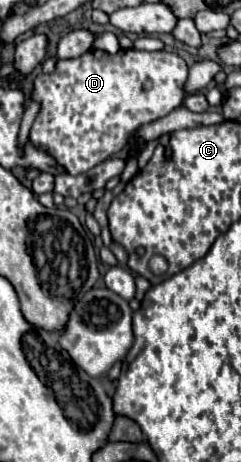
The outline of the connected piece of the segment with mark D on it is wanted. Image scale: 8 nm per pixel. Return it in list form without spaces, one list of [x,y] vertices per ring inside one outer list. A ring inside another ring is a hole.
[[[91,49],[75,59],[57,59],[55,71],[49,75],[37,75],[31,89],[31,99],[41,105],[35,123],[29,133],[33,147],[49,153],[57,165],[61,165],[69,175],[81,175],[109,159],[113,153],[121,153],[139,127],[157,121],[183,105],[183,85],[187,81],[185,61],[169,51],[141,51],[127,49],[111,55],[101,49]]]

